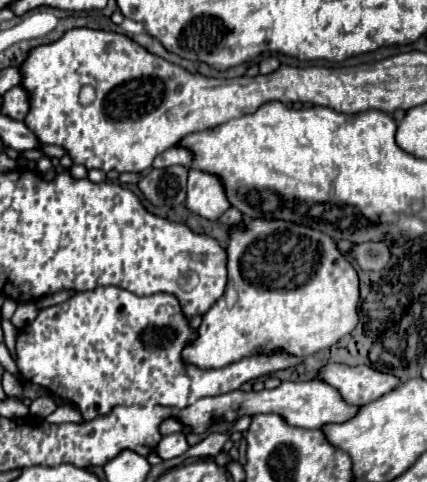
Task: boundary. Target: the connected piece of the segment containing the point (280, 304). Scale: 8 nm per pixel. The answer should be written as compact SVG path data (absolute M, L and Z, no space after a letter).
M252 219L248 223L246 231L242 231L240 227L234 227L226 251L228 251L228 285L226 285L226 293L202 317L202 323L198 327L196 343L188 343L188 347L184 347L184 363L192 363L200 369L216 369L216 367L226 367L230 363L236 363L236 361L240 361L244 357L250 357L250 355L258 355L258 353L270 355L274 351L282 351L282 353L288 353L288 355L294 355L294 357L308 357L316 351L328 349L330 345L340 341L344 335L348 335L356 327L356 323L358 323L358 303L360 303L358 275L356 275L356 269L346 261L346 257L336 249L336 241L332 237L328 237L326 233L304 227L304 225L296 225L296 223L290 223L290 221Z

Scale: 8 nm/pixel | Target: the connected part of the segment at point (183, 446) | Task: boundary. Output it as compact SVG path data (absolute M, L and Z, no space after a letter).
M184 433L166 435L166 437L162 437L162 441L160 441L158 447L156 447L156 455L158 455L162 461L176 459L176 457L184 455L186 451L188 451L188 443L186 443L186 435L184 435Z

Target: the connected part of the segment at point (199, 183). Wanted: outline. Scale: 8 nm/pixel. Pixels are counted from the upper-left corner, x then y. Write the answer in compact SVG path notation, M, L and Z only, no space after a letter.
M190 171L188 173L188 191L186 191L186 209L216 221L226 209L230 207L224 187L216 175L202 173L202 171Z

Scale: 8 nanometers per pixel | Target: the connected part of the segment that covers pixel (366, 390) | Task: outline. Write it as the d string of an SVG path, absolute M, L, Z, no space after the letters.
M328 363L318 371L318 381L324 381L338 389L342 399L348 405L364 405L370 403L384 393L392 391L398 383L394 375L374 371L372 367L364 365L342 365L342 363Z

